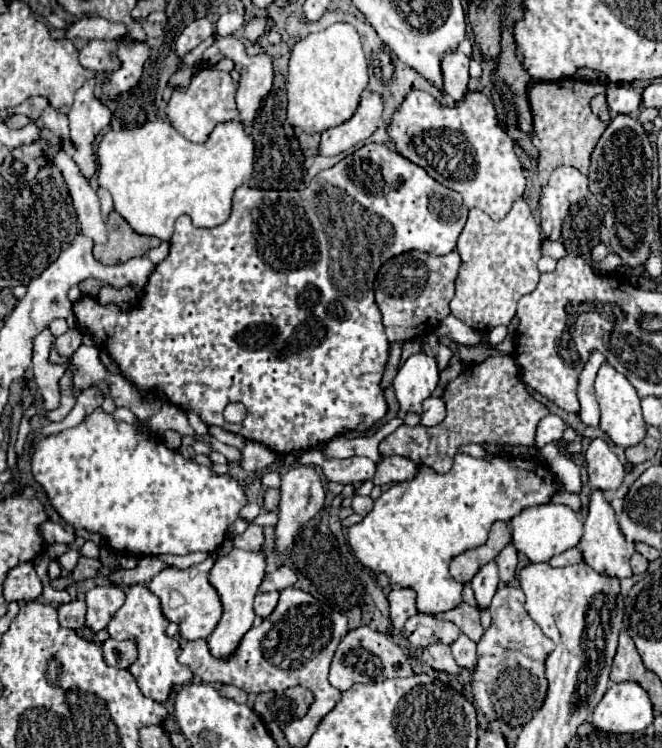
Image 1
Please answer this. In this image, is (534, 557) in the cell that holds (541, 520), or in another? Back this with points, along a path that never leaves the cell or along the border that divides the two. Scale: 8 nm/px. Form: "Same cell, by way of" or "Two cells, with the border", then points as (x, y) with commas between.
Same cell, by way of (535, 539)

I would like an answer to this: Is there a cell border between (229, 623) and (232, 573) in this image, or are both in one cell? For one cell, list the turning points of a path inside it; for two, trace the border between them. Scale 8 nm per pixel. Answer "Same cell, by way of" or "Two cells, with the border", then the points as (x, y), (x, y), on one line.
Same cell, by way of (227, 588)

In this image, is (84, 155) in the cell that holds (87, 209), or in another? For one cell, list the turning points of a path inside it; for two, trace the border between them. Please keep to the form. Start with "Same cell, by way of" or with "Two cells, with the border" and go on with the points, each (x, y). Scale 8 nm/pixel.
Two cells, with the border (72, 156), (73, 161), (75, 161), (77, 167), (79, 168), (79, 173), (83, 177), (85, 177), (85, 179), (89, 182)

